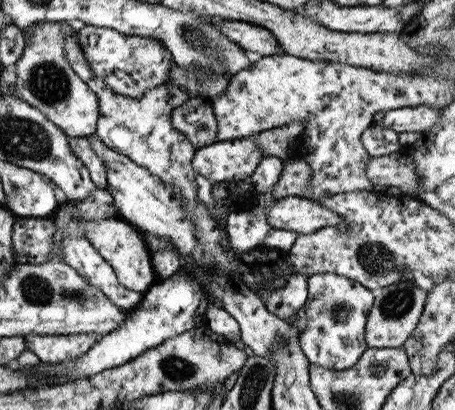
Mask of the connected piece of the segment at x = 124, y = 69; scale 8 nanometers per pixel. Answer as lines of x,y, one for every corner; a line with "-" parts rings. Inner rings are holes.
79,25
79,47
88,66
116,94
140,98
148,89
153,89
168,80
172,68
172,56
156,38
125,35
114,29

